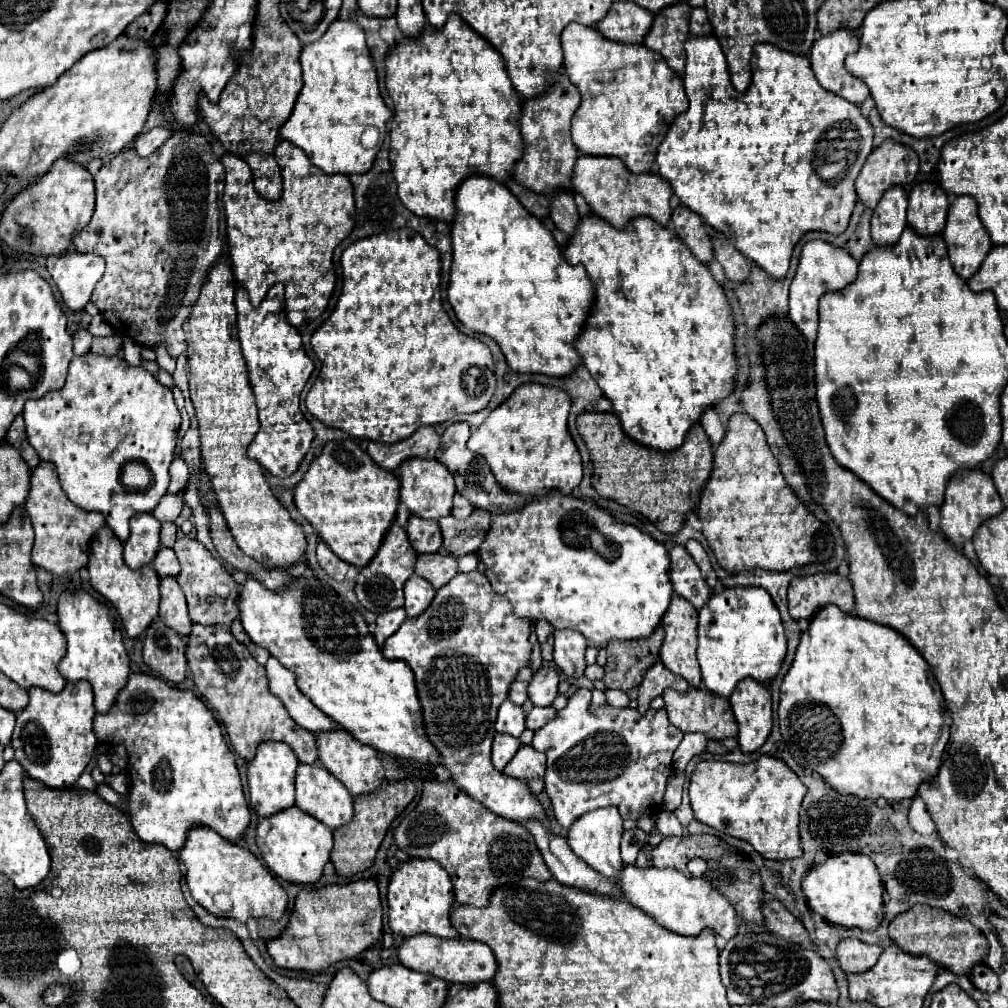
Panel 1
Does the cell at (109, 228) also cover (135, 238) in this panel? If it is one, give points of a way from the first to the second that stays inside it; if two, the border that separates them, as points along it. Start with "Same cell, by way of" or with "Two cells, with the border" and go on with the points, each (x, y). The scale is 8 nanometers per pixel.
Same cell, by way of (123, 226)

